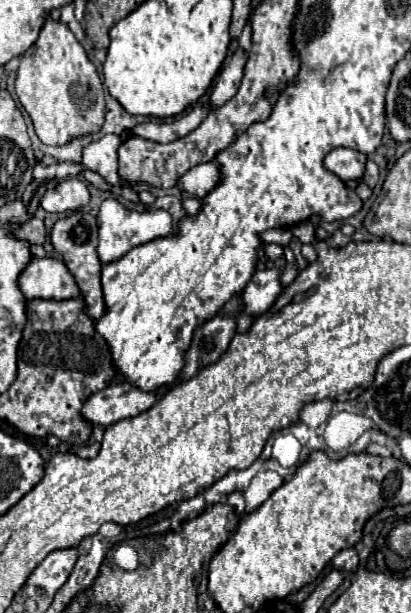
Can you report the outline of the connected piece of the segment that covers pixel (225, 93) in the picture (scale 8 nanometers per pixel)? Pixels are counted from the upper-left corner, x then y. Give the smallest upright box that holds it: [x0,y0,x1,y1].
[208,50,246,108]

